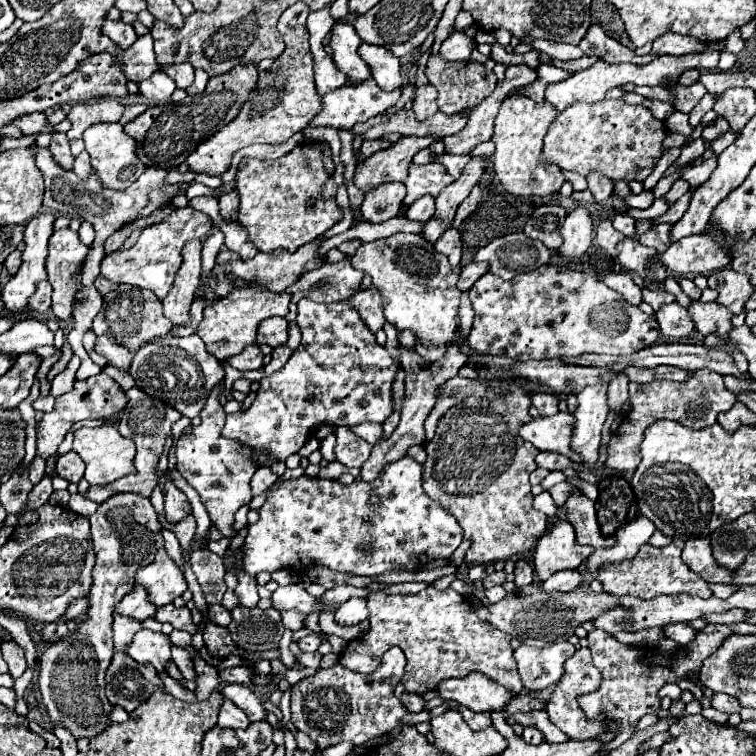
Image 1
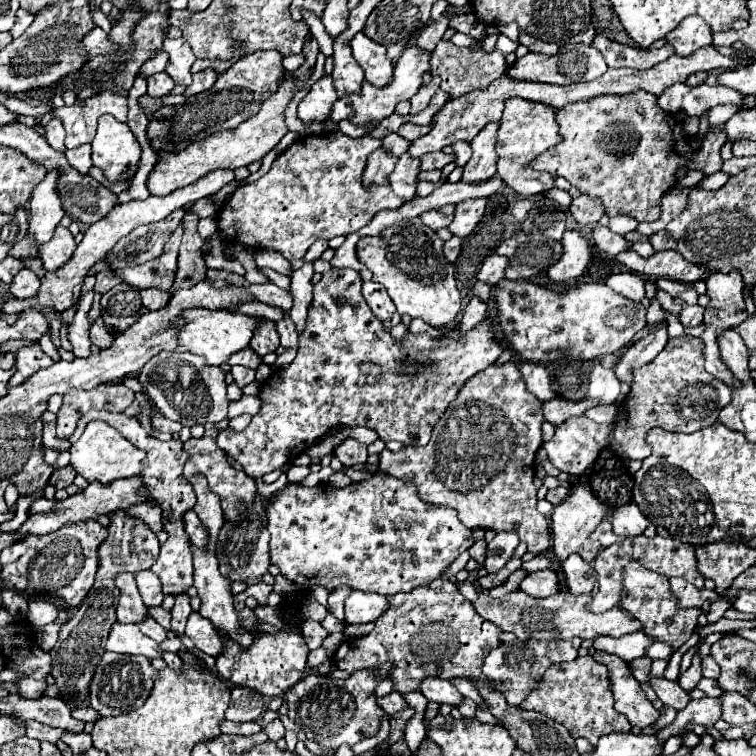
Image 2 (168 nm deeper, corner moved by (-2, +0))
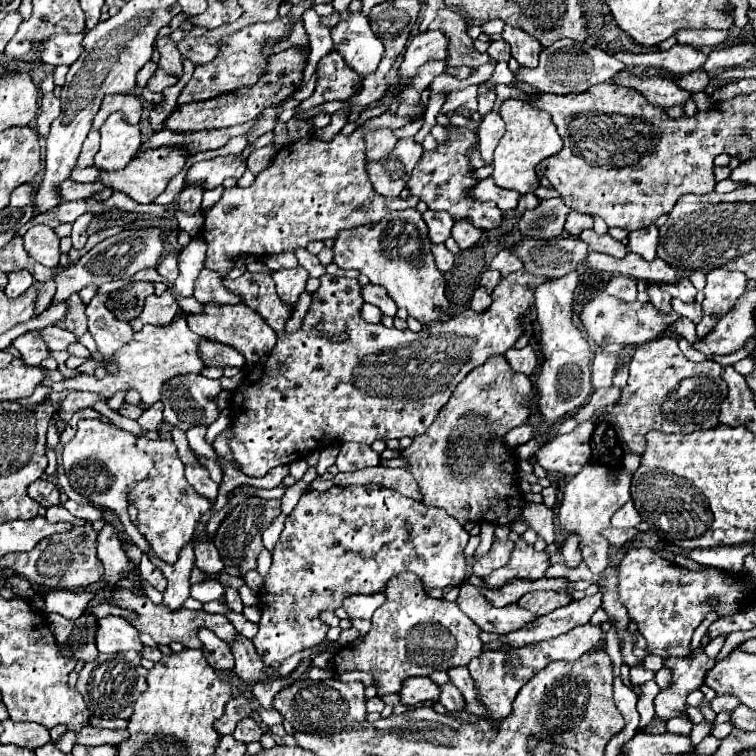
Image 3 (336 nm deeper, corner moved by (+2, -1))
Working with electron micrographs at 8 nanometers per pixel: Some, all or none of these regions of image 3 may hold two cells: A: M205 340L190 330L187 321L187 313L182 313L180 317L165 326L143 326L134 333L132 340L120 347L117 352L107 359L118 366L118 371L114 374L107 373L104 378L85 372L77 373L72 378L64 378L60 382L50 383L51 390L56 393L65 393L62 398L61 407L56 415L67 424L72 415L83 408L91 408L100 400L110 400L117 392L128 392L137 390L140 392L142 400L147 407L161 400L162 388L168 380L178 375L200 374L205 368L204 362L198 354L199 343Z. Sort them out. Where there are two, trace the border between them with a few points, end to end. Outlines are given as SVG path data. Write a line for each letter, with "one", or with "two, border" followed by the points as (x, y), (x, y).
A: two, border (66, 394), (71, 390), (86, 390), (96, 393), (103, 399)

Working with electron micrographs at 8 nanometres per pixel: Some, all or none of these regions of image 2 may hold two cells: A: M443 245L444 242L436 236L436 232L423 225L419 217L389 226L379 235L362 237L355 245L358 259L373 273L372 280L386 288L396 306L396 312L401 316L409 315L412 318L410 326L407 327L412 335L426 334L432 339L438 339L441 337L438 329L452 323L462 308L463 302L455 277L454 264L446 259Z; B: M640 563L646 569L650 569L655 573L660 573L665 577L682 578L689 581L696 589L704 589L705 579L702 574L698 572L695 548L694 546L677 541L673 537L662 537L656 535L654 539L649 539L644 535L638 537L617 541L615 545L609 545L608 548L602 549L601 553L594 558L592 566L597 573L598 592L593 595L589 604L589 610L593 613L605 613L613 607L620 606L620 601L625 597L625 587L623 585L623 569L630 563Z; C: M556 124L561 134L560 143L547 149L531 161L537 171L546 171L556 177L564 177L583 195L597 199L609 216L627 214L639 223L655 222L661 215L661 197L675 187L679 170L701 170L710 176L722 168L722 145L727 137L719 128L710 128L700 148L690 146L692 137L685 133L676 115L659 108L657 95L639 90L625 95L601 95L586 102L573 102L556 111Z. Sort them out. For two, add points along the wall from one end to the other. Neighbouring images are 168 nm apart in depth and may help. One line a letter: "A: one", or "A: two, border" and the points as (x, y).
A: two, border (412, 318), (422, 318), (437, 329)
B: one
C: one

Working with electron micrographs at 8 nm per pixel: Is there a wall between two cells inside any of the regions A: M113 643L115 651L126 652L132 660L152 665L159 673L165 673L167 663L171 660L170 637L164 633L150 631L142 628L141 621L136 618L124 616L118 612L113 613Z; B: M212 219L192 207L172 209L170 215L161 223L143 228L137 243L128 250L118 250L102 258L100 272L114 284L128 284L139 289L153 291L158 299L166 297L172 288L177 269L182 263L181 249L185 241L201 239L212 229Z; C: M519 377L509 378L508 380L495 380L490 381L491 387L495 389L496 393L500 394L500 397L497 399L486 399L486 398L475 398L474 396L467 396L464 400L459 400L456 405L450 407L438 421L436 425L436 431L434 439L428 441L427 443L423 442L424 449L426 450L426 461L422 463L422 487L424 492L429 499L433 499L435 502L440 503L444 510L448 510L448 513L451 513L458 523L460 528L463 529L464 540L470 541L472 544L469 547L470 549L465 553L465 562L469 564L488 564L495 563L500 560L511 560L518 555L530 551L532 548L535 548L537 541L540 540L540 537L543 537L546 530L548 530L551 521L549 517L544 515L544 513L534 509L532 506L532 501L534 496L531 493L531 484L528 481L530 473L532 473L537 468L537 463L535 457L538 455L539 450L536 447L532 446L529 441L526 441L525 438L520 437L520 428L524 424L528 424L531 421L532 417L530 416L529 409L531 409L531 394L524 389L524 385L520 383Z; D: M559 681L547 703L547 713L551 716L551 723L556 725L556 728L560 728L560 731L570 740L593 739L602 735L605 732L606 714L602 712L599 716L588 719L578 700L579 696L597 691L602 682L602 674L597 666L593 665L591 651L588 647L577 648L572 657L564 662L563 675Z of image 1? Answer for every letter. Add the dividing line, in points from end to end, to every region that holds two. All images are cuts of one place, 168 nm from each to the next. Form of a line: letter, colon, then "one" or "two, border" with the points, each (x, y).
A: two, border (142, 628), (128, 642), (124, 648), (125, 651)
B: one
C: one
D: one

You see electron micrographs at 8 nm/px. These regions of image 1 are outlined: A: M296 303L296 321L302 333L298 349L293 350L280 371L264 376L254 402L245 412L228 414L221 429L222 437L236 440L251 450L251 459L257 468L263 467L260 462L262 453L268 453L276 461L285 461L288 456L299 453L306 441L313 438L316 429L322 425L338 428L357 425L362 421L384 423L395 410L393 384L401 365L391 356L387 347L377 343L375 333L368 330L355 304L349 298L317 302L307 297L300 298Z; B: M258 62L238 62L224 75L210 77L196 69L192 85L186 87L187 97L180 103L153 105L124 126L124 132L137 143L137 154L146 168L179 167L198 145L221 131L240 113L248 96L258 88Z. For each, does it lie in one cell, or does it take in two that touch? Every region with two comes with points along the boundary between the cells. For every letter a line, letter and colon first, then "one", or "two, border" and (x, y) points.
A: one
B: two, border (210, 77), (201, 92), (188, 96)

